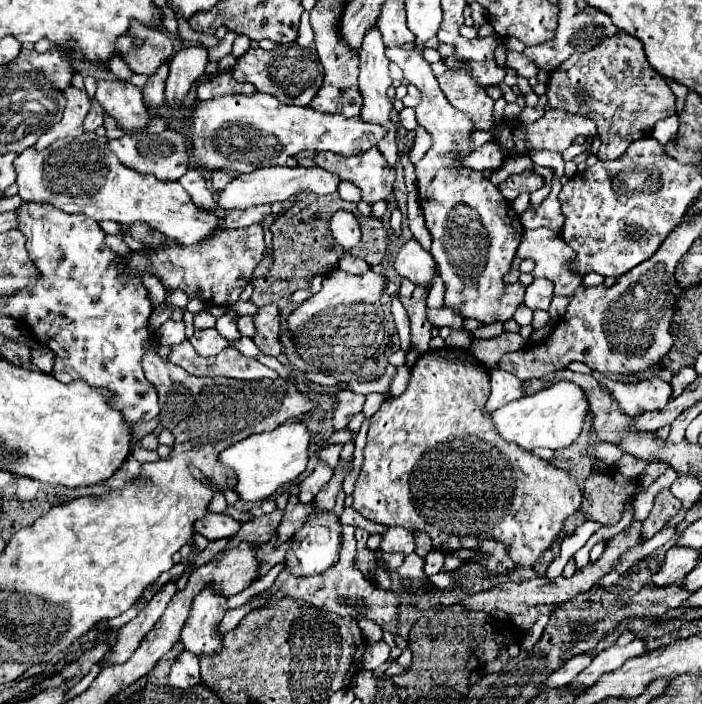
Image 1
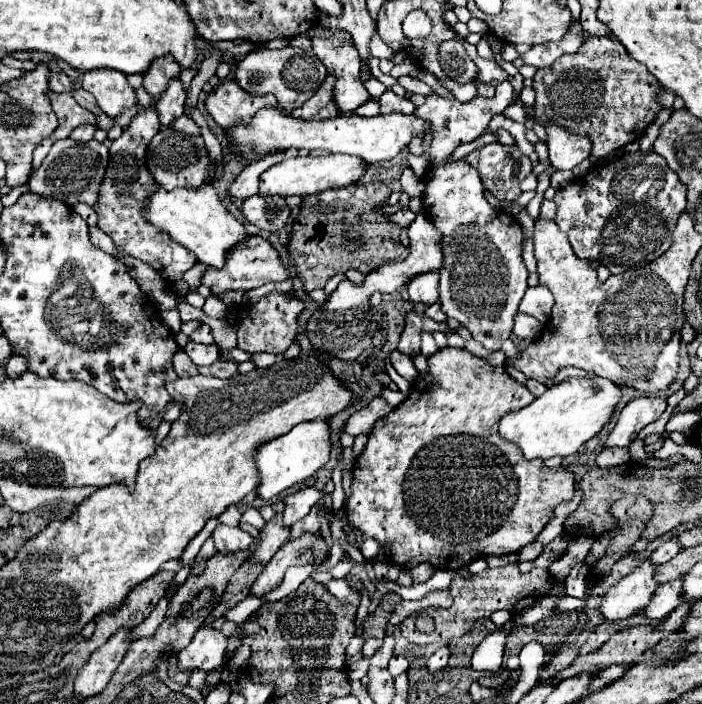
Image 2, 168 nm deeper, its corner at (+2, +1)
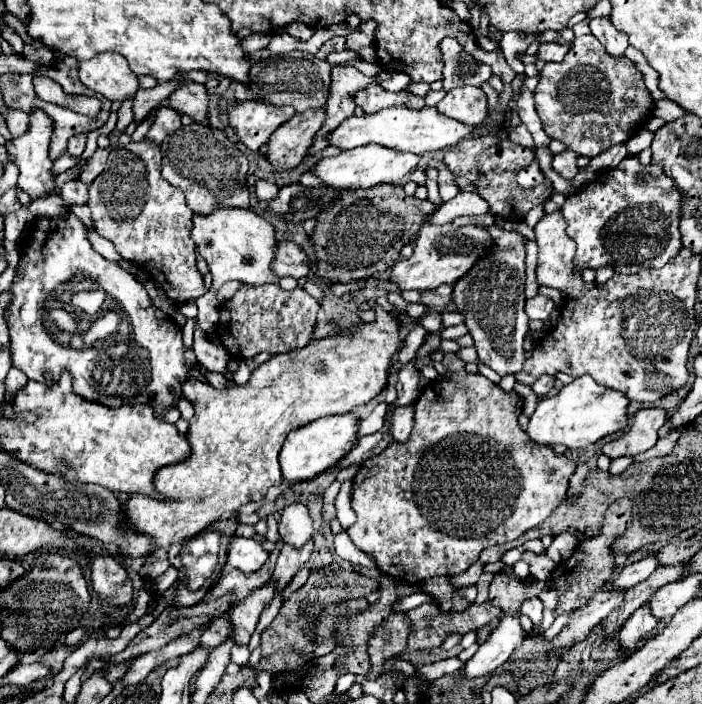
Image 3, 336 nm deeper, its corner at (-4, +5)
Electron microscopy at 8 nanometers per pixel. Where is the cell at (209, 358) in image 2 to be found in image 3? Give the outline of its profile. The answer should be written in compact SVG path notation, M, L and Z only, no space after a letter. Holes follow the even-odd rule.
M202 329L194 331L194 353L200 365L204 365L208 371L226 371L226 363L228 363L228 353L226 349L222 349L222 345L212 343L206 333Z

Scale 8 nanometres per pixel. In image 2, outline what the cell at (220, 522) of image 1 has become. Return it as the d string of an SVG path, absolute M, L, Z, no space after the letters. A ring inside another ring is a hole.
M218 525L212 533L212 539L216 543L218 553L222 553L222 555L232 555L232 553L238 553L238 551L246 551L250 547L250 543L254 541L240 527L228 527L228 525Z

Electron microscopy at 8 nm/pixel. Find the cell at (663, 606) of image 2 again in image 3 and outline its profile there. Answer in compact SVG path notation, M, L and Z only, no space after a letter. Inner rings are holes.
M648 603L642 605L642 607L640 607L638 611L634 611L634 613L630 615L630 619L622 625L620 635L618 635L620 645L626 649L626 653L634 651L638 639L640 639L642 635L650 633L658 623L660 623L660 621L650 613L650 605L648 605Z

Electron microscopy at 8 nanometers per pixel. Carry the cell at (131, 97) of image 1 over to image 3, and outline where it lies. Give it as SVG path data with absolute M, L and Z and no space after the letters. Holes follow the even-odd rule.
M98 53L82 61L80 81L110 101L126 101L140 89L136 75L120 53Z

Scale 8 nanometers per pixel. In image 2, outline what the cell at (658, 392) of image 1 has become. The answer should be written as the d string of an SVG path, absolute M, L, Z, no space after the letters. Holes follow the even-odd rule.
M642 395L630 401L618 415L618 423L606 439L606 447L628 447L636 435L652 421L656 421L666 409L664 397Z

